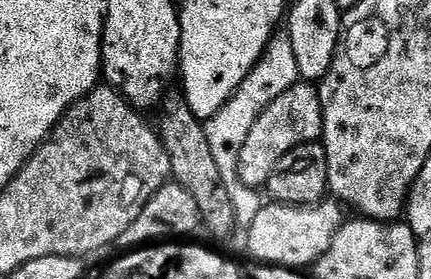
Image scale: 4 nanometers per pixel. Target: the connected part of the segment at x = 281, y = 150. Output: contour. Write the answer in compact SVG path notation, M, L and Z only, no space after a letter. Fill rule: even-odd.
M300 82L292 86L292 90L284 90L260 118L256 118L256 126L252 126L248 139L244 142L244 150L240 150L238 176L249 188L265 189L272 178L272 170L276 170L276 162L284 158L296 146L313 144L322 138L322 103L317 87L310 82Z

